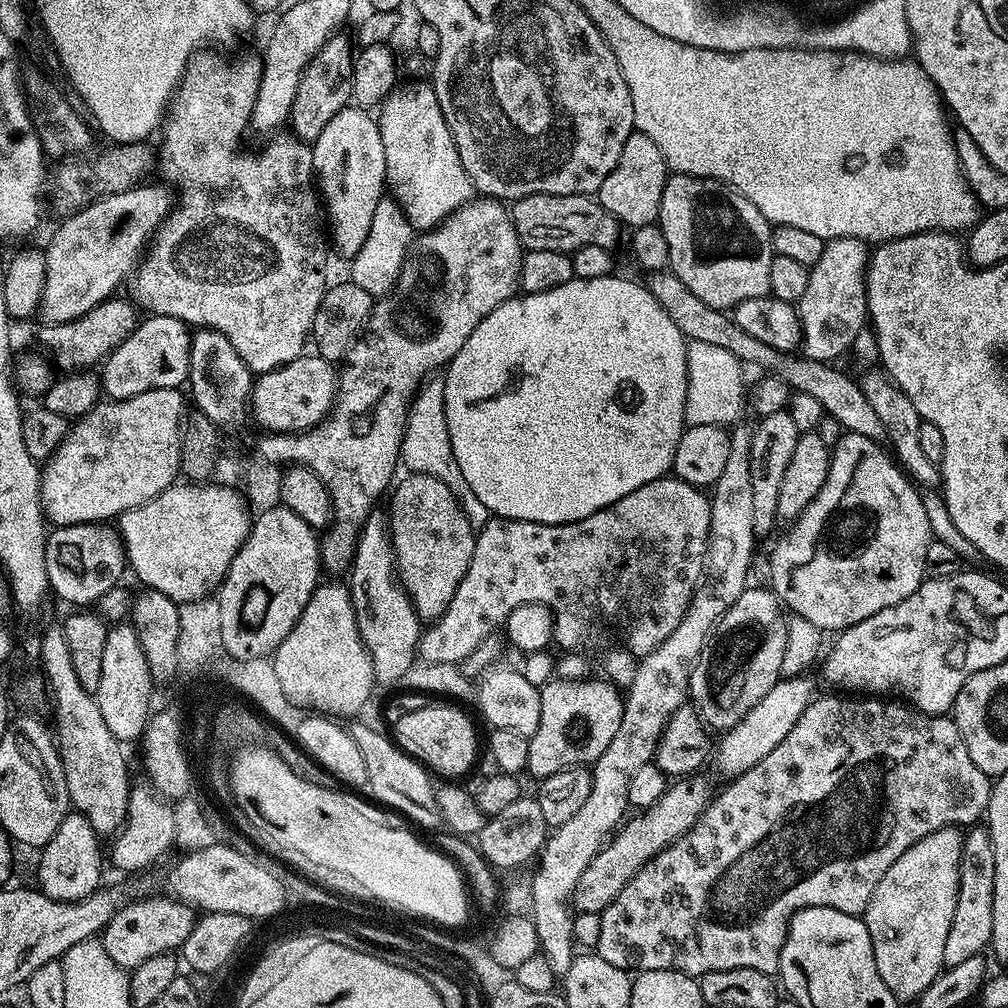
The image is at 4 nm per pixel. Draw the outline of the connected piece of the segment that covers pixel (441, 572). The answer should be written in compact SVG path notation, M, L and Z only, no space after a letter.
M417 472L405 477L400 485L397 483L391 489L392 501L388 504L388 512L386 511L386 529L390 537L391 554L395 571L398 573L398 584L412 604L413 611L421 621L436 622L447 611L470 566L470 558L476 545L476 532L461 511L460 504L438 477Z

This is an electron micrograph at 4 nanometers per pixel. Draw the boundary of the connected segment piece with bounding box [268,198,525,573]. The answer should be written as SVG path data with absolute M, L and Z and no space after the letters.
M473 198L435 227L421 231L408 245L392 291L373 303L366 331L345 352L338 368L336 397L327 415L312 428L295 433L291 440L276 440L272 436L268 452L296 452L296 456L304 456L308 460L305 467L316 472L327 488L331 520L328 533L318 544L325 573L347 573L351 569L364 524L377 507L376 499L389 491L396 464L398 468L401 463L400 447L414 397L435 368L443 369L466 346L466 338L474 334L486 314L517 295L524 253L511 211L495 198Z

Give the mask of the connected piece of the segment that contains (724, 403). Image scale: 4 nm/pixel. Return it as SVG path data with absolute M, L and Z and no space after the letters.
M688 340L686 345L688 381L686 382L686 408L684 410L685 425L690 428L711 424L735 425L741 419L740 411L746 408L745 369L740 360L734 358L730 350L722 350L706 342Z

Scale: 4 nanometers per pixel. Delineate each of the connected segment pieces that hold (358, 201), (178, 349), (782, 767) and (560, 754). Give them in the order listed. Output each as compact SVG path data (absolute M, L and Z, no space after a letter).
M360 106L343 108L326 122L325 129L318 138L312 141L312 166L315 174L318 190L324 201L326 220L329 226L329 235L335 253L337 252L350 262L362 250L366 237L370 232L370 225L374 220L378 202L384 198L386 190L385 168L386 156L383 149L379 121L367 113L367 109Z
M149 315L144 319L137 323L134 331L103 361L102 388L111 399L125 400L128 396L142 394L146 390L154 390L155 388L180 388L189 379L193 337L189 325L182 323L178 318L170 318L169 316Z
M840 694L813 699L786 738L741 776L735 777L720 793L711 797L704 812L692 823L688 832L682 833L672 844L667 844L652 860L646 861L625 883L612 901L600 912L602 931L598 934L595 955L606 958L610 966L618 966L633 973L646 970L678 970L697 978L710 970L749 968L775 977L780 970L782 946L788 937L788 927L796 913L803 908L833 908L851 916L860 916L867 910L870 898L882 882L882 874L914 846L926 834L953 824L972 826L988 811L988 799L992 797L993 781L974 766L966 742L958 730L955 719L947 715L927 716L904 702L885 702L880 698L845 698Z
M553 678L548 683L539 685L542 715L538 720L538 730L528 737L527 775L543 778L555 772L561 772L564 768L591 766L598 758L602 758L602 750L606 750L606 746L610 746L610 741L614 739L618 726L622 726L625 702L621 689L615 683L604 680Z

